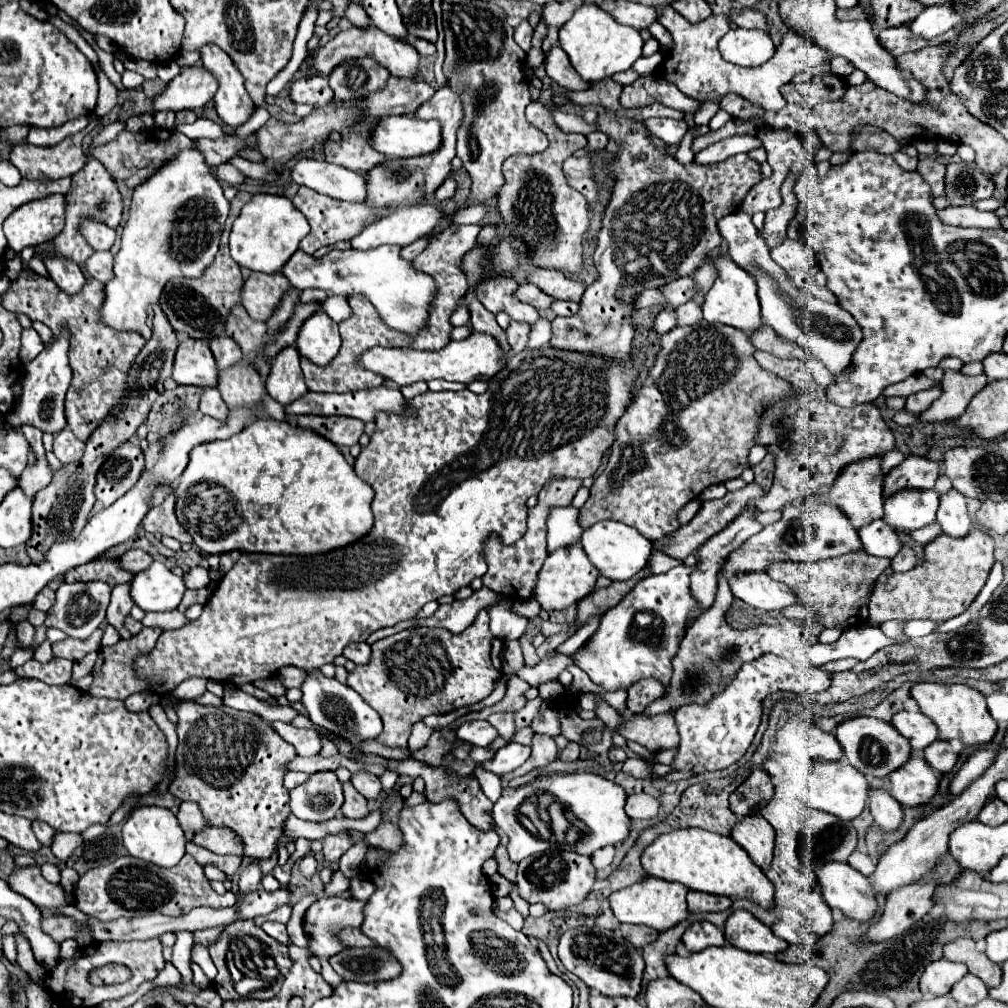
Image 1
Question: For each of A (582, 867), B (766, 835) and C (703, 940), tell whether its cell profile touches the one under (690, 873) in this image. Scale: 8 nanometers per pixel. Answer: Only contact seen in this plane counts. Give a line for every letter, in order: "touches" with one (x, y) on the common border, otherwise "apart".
A: apart
B: touches (748, 855)
C: apart

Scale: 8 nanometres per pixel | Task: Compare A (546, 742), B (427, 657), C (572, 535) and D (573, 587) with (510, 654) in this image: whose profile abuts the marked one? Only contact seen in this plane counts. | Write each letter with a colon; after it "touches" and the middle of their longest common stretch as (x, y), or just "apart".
A: apart
B: touches (502, 659)
C: apart
D: apart

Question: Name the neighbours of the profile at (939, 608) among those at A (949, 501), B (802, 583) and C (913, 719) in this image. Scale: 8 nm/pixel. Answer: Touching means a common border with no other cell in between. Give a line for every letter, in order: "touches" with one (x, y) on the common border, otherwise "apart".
A: touches (958, 537)
B: touches (870, 596)
C: apart

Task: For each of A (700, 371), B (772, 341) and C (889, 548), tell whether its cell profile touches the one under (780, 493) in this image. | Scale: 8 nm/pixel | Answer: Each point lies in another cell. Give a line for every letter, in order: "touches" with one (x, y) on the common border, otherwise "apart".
A: touches (775, 402)
B: touches (777, 356)
C: apart

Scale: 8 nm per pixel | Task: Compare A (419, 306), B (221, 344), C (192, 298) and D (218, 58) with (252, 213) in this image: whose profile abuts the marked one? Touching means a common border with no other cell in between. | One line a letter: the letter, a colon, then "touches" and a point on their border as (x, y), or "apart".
A: touches (288, 259)
B: apart
C: touches (231, 256)
D: apart

